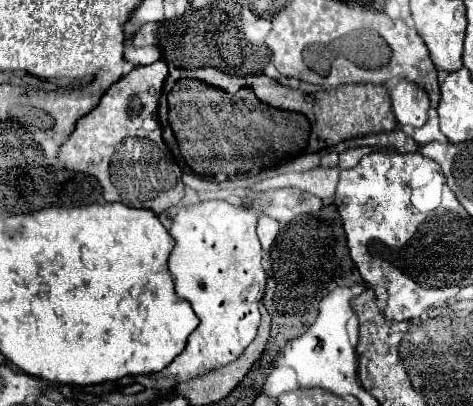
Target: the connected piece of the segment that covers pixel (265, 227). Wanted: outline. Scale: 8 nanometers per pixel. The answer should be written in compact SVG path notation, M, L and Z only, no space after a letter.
M261 217L259 219L259 225L257 225L257 235L259 235L259 241L261 241L261 247L263 249L269 249L273 239L277 237L277 231L279 231L279 223L271 217Z

